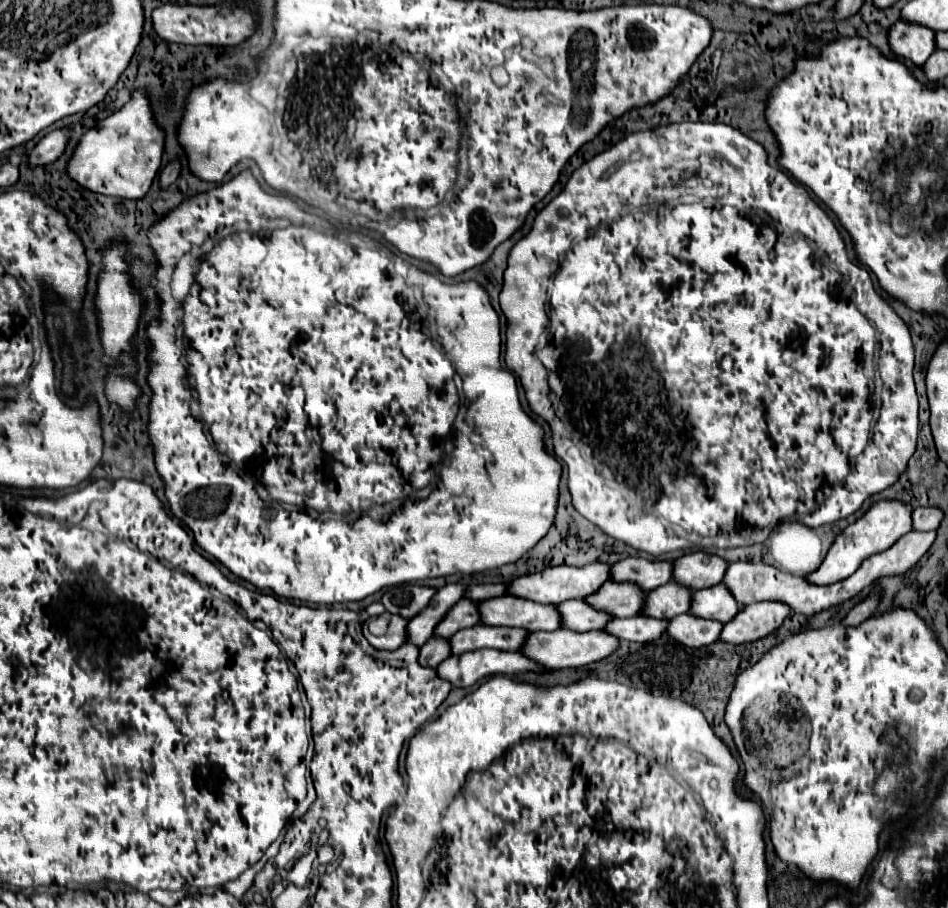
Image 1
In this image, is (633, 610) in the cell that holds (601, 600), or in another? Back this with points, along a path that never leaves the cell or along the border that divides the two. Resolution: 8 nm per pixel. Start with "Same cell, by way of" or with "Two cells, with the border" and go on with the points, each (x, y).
Same cell, by way of (627, 610)

